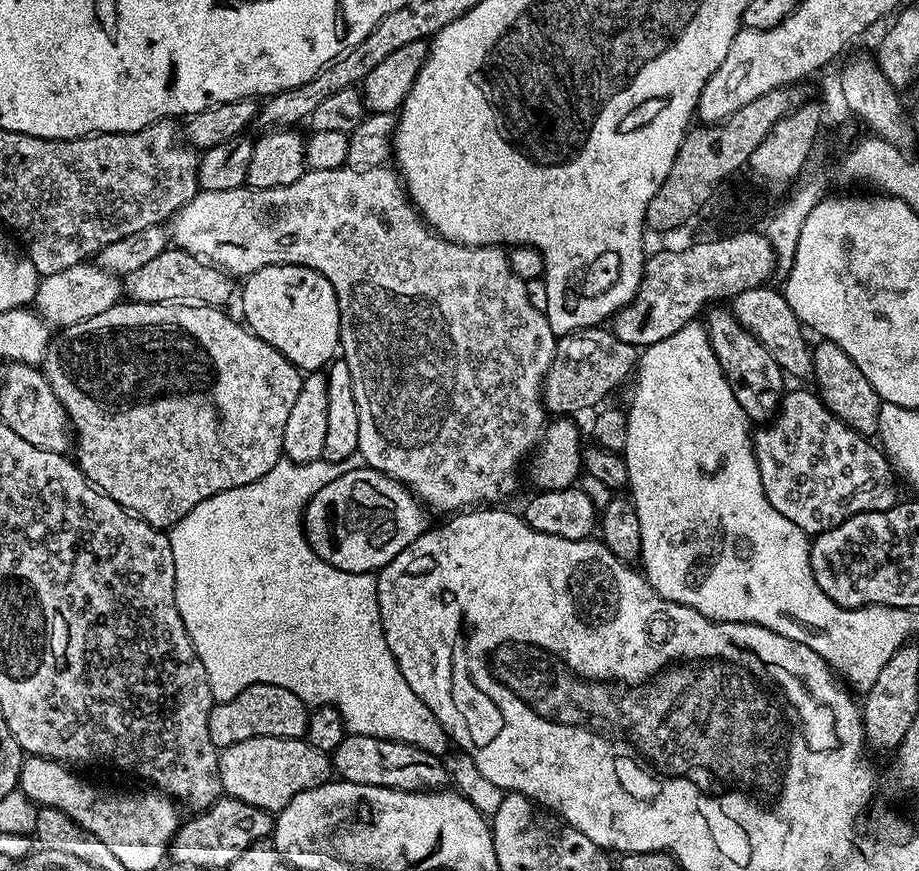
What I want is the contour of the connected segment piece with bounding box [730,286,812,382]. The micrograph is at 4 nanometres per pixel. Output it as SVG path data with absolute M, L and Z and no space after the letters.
M772 287L742 290L742 294L732 297L730 301L732 313L742 327L750 330L750 334L754 334L754 338L758 338L758 342L770 350L774 362L778 362L785 374L789 377L797 376L800 382L804 382L804 379L812 376L812 348L804 337L806 329L794 310L790 310L790 302L786 302L783 291L779 287Z

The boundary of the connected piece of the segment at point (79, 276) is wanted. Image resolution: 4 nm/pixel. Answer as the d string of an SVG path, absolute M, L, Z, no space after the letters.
M85 262L78 266L70 266L70 270L43 277L36 291L34 308L45 324L68 328L71 324L77 324L86 318L94 318L94 314L110 310L121 303L121 300L121 281L113 273L97 268L95 263Z

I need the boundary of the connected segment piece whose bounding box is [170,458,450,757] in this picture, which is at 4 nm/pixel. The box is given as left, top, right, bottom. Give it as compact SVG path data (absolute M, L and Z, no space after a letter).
M281 458L274 467L270 470L266 470L266 474L262 474L262 478L258 478L246 486L238 486L234 490L226 490L222 494L214 494L210 498L203 500L198 506L194 506L194 510L190 510L190 514L186 514L186 518L182 518L176 524L173 524L170 529L172 553L174 554L174 574L176 575L176 605L178 606L178 614L182 614L182 622L186 626L186 630L192 639L194 650L198 654L198 658L206 670L206 678L210 682L210 694L215 703L221 704L222 702L230 702L230 698L242 694L242 690L246 690L252 684L273 684L274 686L282 686L286 690L290 690L290 694L298 694L298 698L302 698L302 702L306 705L334 706L338 710L338 714L342 714L342 722L344 723L345 729L347 729L351 735L369 736L370 738L386 738L394 742L412 744L418 750L426 750L431 756L443 757L450 748L450 741L446 734L446 730L440 725L438 718L434 718L430 706L426 706L422 702L422 698L418 698L418 694L414 694L414 690L410 690L410 685L406 683L406 678L402 678L402 670L398 670L398 662L394 658L394 654L390 654L390 646L386 646L386 634L382 630L382 618L378 610L378 586L376 585L376 576L371 572L347 572L346 570L338 570L334 566L330 566L330 562L318 558L318 554L314 554L314 550L308 545L308 538L304 530L304 509L308 507L308 504L314 498L314 494L318 494L318 490L322 490L320 484L326 486L330 482L334 482L334 478L338 478L342 474L346 474L343 462L335 464L334 462L321 458L309 464L296 464L290 459Z

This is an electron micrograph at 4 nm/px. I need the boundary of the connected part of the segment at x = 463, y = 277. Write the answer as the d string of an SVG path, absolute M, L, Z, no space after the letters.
M347 166L334 170L306 170L298 182L270 190L245 186L234 190L199 191L189 204L179 208L172 217L170 240L183 252L215 264L236 278L247 278L252 273L275 264L306 266L327 278L340 307L339 351L346 366L350 366L350 378L354 378L354 402L358 406L358 451L365 458L367 467L406 485L425 509L448 512L444 514L456 514L477 506L492 506L515 494L516 487L520 484L520 463L524 459L525 463L535 453L546 428L542 389L544 376L552 365L558 337L550 330L547 315L530 306L530 298L526 298L526 282L512 272L508 252L503 247L471 248L443 240L420 219L399 171L388 166L370 170Z

